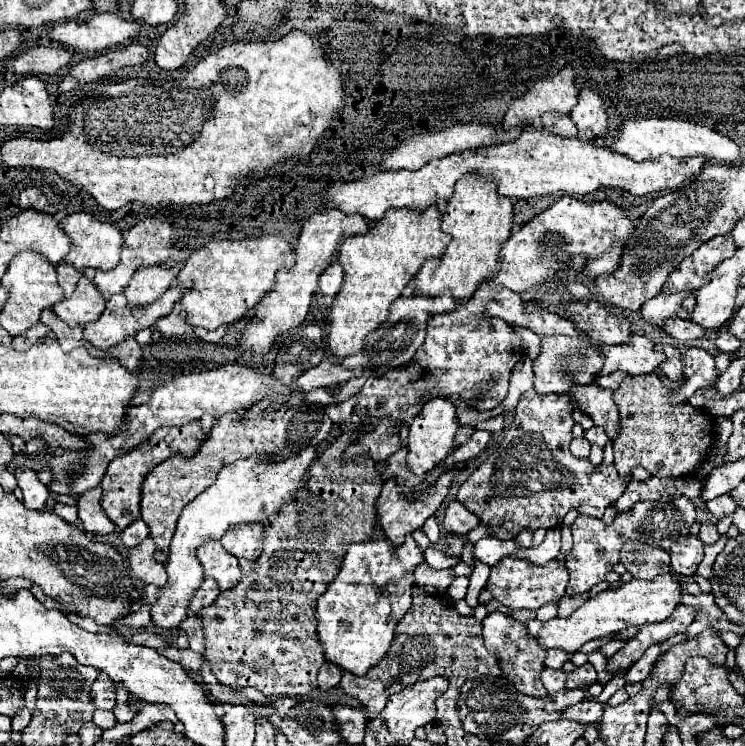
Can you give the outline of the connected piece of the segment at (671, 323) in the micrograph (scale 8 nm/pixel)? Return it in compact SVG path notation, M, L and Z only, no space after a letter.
M678 316L664 320L662 330L668 332L672 338L678 338L678 340L696 340L696 338L702 338L706 334L706 330L700 330L700 326L696 326L694 322L682 320Z

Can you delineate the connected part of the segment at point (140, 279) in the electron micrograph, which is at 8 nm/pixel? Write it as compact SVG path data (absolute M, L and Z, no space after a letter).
M144 266L144 268L136 270L130 286L124 290L124 296L128 298L130 304L144 306L144 304L160 298L160 294L164 294L164 290L168 290L168 286L174 282L174 278L176 278L176 274L170 268Z

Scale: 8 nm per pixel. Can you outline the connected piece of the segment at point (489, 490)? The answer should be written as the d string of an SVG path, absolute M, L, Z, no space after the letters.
M524 392L502 444L458 488L456 500L478 516L490 536L500 540L512 540L522 530L558 528L570 508L602 518L604 508L624 492L628 482L616 474L614 466L592 466L588 458L570 456L572 426L574 418L568 396Z

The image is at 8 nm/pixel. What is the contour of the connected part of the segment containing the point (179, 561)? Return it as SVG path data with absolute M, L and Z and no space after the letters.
M308 446L296 456L284 460L254 454L246 460L228 464L220 470L216 482L184 508L178 518L174 538L170 542L170 558L166 562L168 582L158 590L156 602L150 610L152 622L156 626L172 630L178 628L180 622L186 618L188 602L192 600L194 590L204 580L200 560L196 558L196 548L206 540L220 540L232 526L240 522L264 522L268 516L276 514L284 500L290 500L290 494L294 494L298 484L310 478L310 464L314 462L316 452L316 446Z

